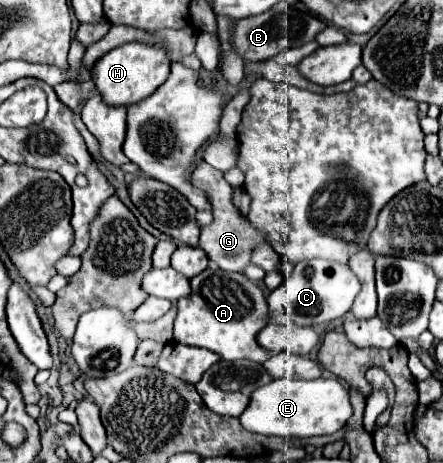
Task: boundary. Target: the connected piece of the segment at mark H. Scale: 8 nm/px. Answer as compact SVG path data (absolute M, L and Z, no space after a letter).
M126 43L122 47L112 49L104 57L98 59L94 65L94 83L100 91L102 99L108 105L132 105L138 99L144 99L146 95L152 95L170 75L170 59L164 49L158 45L148 43Z

